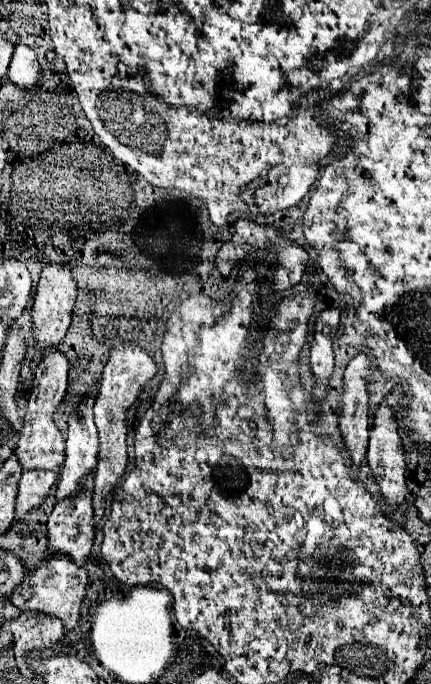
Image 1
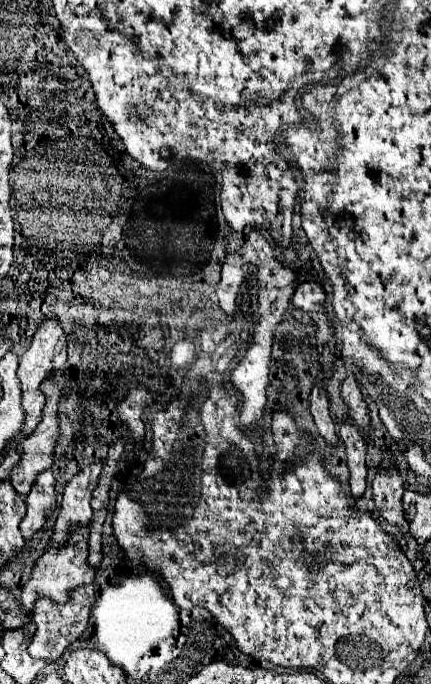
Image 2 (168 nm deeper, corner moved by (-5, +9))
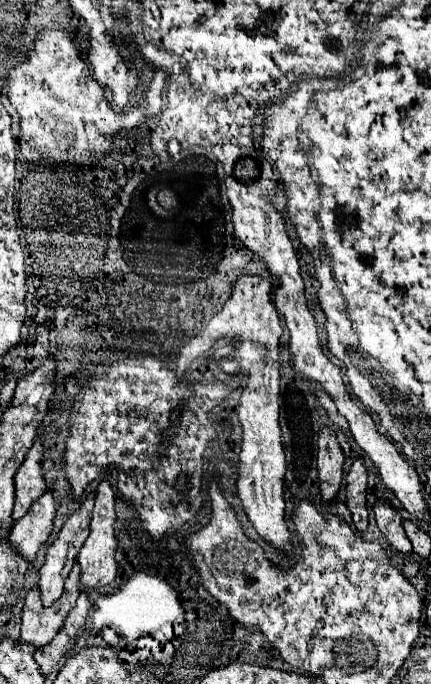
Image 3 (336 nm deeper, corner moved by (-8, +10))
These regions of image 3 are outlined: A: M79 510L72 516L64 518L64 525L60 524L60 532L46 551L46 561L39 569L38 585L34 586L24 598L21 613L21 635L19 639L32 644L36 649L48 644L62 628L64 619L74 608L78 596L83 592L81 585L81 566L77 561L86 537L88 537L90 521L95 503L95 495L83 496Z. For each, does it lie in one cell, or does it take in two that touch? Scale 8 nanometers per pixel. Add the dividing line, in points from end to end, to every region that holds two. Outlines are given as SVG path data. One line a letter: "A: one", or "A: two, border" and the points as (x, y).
A: two, border (76, 561), (64, 578), (61, 595), (52, 603), (45, 604), (41, 600), (38, 585)

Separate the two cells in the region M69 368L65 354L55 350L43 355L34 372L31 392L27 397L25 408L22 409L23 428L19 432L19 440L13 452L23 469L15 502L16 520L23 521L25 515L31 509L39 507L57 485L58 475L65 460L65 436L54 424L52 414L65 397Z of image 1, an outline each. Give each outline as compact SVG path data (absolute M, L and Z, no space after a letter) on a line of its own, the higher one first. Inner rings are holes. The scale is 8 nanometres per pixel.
M59 350L43 355L34 372L34 379L25 408L22 409L23 428L19 432L14 454L20 461L23 470L44 470L59 475L65 460L65 436L54 424L52 414L63 401L68 379L69 361L65 354Z
M23 470L18 482L18 493L15 502L15 519L25 519L25 515L36 507L39 507L54 490L58 481L58 475L44 470Z

